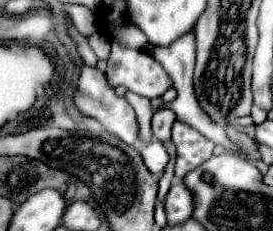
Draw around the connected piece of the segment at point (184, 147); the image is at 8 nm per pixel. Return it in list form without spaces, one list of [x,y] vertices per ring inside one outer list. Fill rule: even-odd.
[[[175,121],[173,125],[173,143],[177,147],[177,161],[175,161],[175,175],[183,179],[185,173],[199,167],[203,161],[207,161],[213,155],[215,143],[203,137],[193,127]]]

